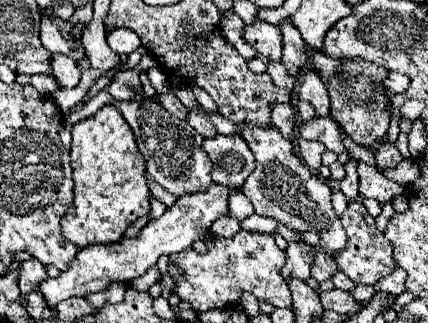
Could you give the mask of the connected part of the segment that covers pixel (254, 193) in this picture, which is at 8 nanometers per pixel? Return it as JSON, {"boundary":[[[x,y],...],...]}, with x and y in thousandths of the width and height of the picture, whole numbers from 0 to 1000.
{"boundary":[[[563,384],[563,421],[582,446],[596,483],[596,526],[563,576],[563,594],[586,619],[596,656],[610,669],[643,675],[694,718],[736,718],[745,724],[745,755],[773,786],[792,786],[811,755],[811,724],[797,706],[792,669],[773,638],[773,582],[750,563],[694,483],[685,440],[666,433],[647,396],[582,396]]]}

